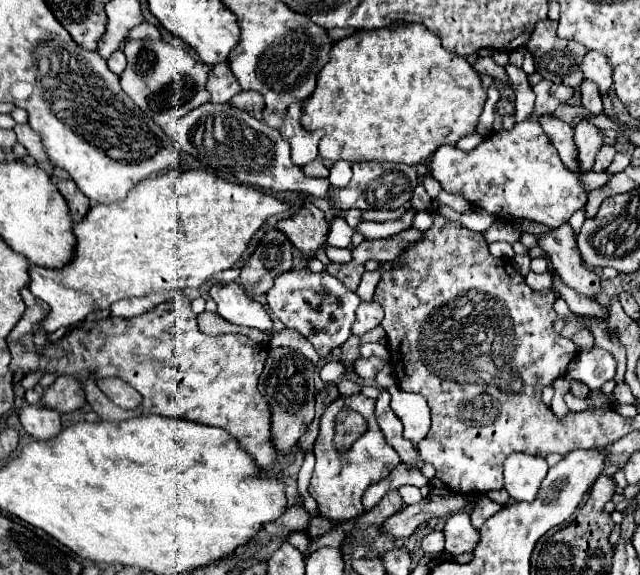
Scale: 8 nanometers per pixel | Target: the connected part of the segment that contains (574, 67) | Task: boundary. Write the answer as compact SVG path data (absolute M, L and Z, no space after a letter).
M545 19L535 25L529 39L529 49L535 57L537 73L551 83L563 83L569 87L579 87L583 81L581 59L587 55L587 47L581 43L565 41L557 37L557 21Z

